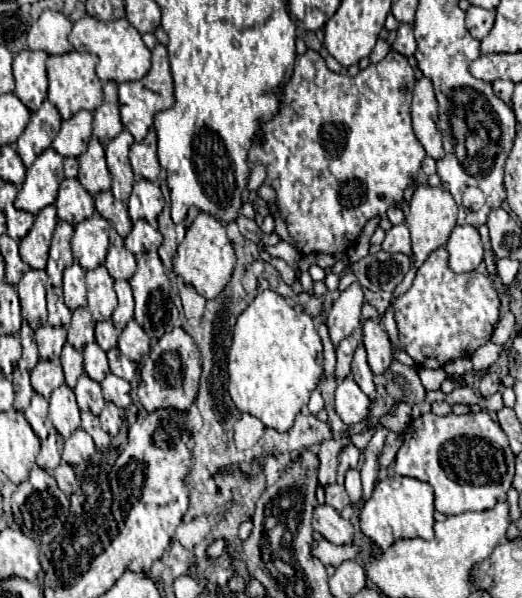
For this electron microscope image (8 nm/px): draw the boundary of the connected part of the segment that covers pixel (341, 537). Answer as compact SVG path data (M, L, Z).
M328 503L316 505L312 513L312 527L316 533L324 535L334 545L346 545L354 539L354 527L350 521L342 519L336 509L332 509Z

